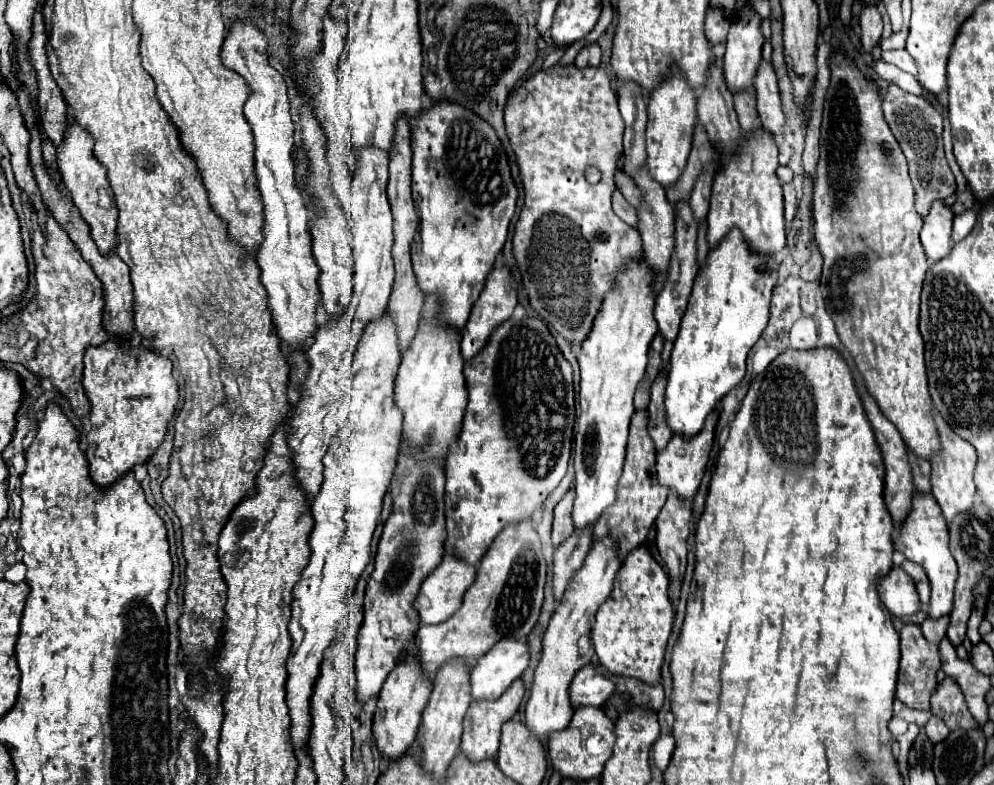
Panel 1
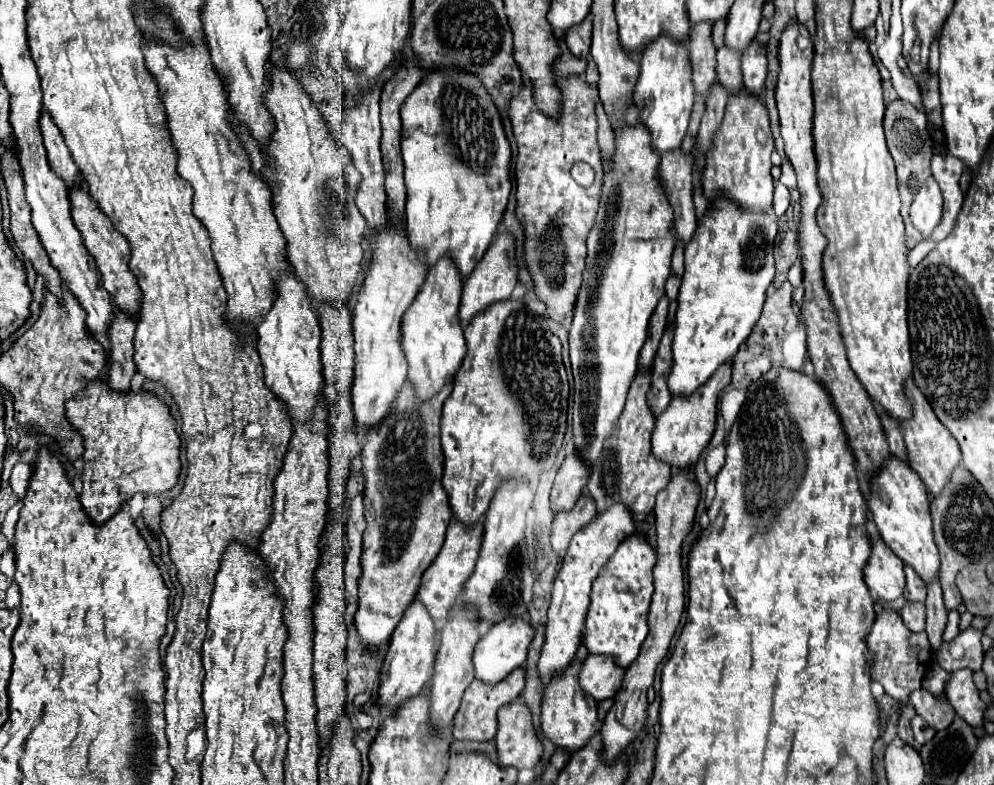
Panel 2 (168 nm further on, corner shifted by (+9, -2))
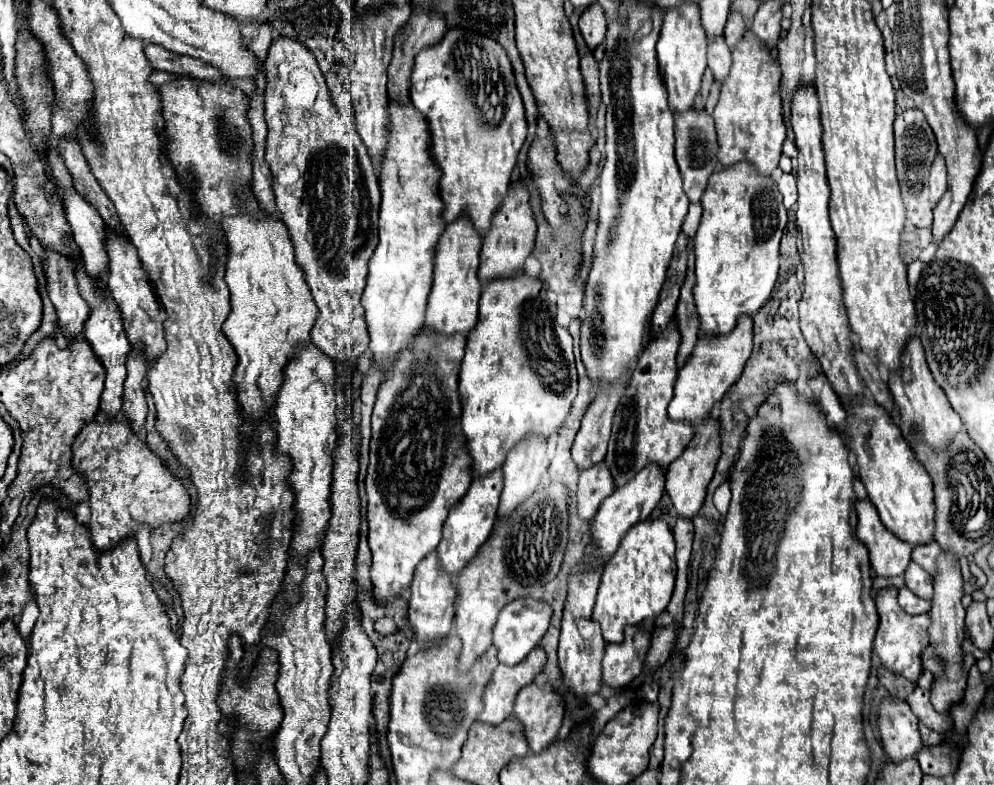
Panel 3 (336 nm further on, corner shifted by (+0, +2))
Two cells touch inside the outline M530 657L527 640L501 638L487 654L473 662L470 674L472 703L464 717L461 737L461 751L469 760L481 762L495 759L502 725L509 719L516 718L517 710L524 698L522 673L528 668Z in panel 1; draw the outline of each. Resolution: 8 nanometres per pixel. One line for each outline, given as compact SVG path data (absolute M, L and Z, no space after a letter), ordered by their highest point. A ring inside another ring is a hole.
M501 638L471 666L473 700L490 701L503 692L528 668L531 657L527 640Z
M522 677L516 678L514 682L503 692L500 698L494 700L473 700L466 711L463 721L463 733L461 737L461 751L469 760L481 762L481 760L495 759L501 739L501 728L504 722L516 718L525 694Z

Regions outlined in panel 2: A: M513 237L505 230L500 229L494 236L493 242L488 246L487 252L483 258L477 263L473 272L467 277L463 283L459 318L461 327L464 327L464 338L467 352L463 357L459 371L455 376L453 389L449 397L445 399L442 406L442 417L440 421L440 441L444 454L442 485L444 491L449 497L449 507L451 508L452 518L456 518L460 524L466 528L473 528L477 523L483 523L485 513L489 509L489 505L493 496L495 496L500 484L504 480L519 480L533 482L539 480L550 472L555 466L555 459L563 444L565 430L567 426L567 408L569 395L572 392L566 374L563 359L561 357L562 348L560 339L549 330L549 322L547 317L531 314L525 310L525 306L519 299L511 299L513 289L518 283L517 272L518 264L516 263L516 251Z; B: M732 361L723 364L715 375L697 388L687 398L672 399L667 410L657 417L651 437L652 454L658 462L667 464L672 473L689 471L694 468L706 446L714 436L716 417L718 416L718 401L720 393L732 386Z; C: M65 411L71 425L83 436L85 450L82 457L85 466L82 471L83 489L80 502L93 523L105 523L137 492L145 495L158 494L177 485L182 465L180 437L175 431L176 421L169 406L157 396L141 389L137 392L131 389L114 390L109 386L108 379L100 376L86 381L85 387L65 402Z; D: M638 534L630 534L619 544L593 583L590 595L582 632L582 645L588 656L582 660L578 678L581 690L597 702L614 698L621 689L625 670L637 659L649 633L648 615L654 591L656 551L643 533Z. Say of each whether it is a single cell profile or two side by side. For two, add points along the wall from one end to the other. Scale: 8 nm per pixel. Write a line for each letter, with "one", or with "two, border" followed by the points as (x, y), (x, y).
A: two, border (510, 299), (492, 303), (478, 313), (465, 327)
B: one
C: one
D: two, border (588, 654), (609, 655), (619, 666), (625, 669)

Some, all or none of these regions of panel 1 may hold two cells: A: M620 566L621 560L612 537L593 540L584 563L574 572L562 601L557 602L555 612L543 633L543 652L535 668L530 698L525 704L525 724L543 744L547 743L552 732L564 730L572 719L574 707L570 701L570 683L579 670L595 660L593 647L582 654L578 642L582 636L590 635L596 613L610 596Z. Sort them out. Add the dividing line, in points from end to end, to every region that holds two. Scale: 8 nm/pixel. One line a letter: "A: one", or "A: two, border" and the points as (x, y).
A: one

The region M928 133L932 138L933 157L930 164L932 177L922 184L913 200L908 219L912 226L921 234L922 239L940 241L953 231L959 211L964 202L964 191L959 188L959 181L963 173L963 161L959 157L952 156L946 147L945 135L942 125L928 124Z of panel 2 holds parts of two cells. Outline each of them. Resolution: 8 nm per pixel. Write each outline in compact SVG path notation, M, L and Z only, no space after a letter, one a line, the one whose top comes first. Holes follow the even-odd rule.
M928 124L928 133L932 138L933 157L930 164L932 178L935 178L944 201L941 221L933 230L930 240L944 240L953 231L959 211L964 202L964 191L959 188L959 181L963 173L963 161L952 156L946 147L942 125Z
M929 177L926 184L922 184L918 193L916 193L915 199L913 200L908 219L912 222L912 226L917 229L921 234L922 239L930 240L931 234L939 221L941 221L941 215L944 208L944 201L939 189L939 185L935 178Z

